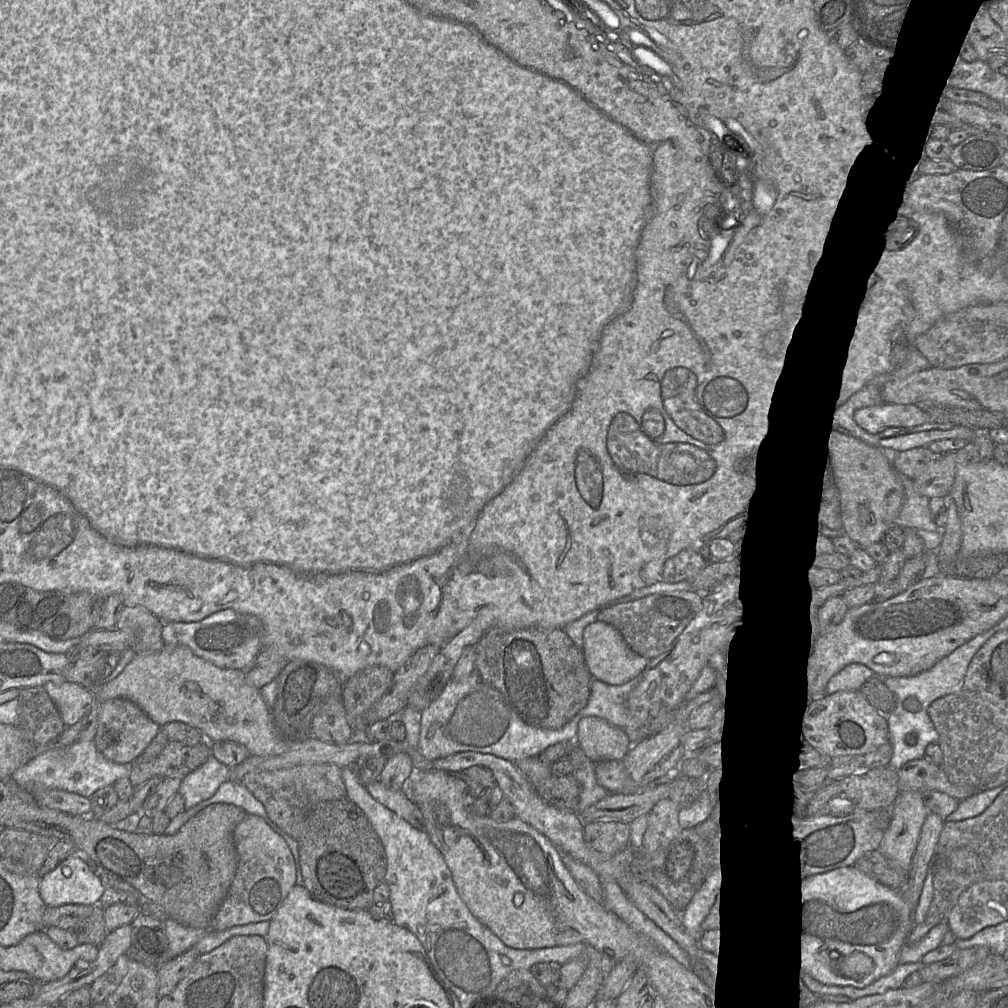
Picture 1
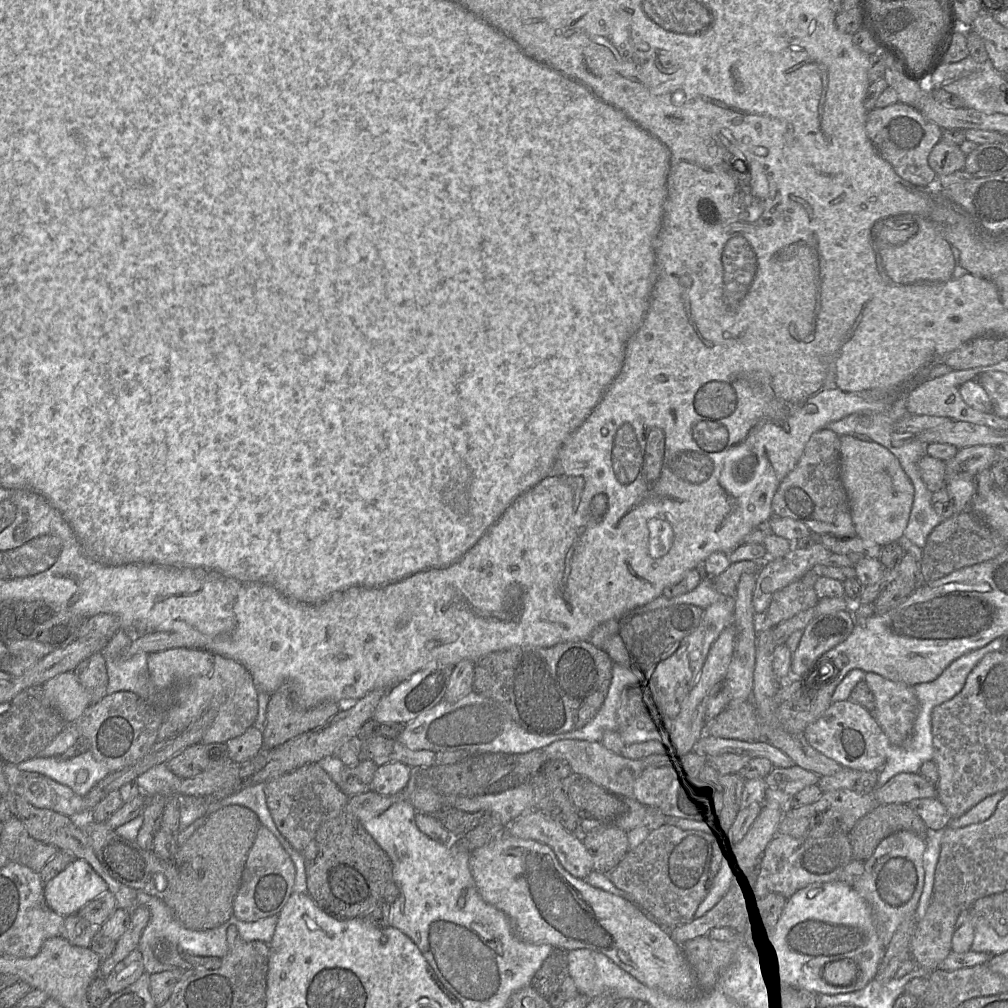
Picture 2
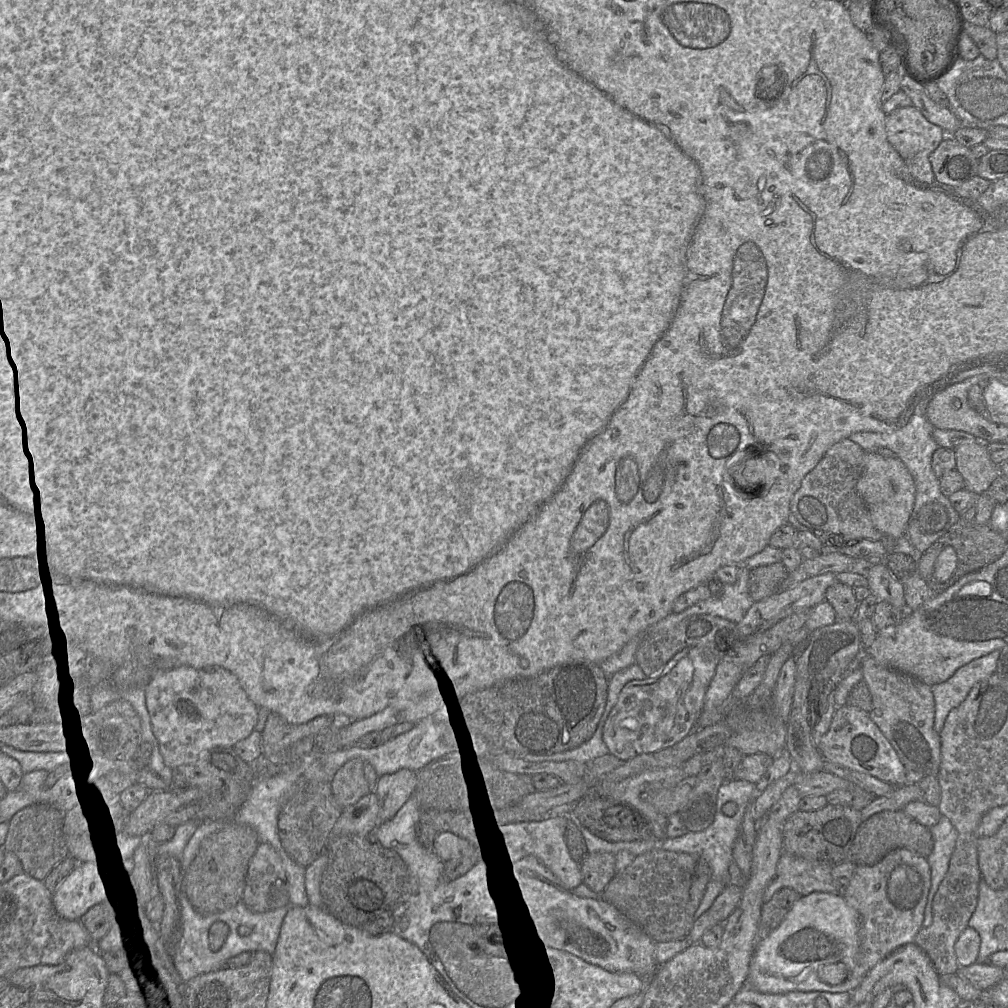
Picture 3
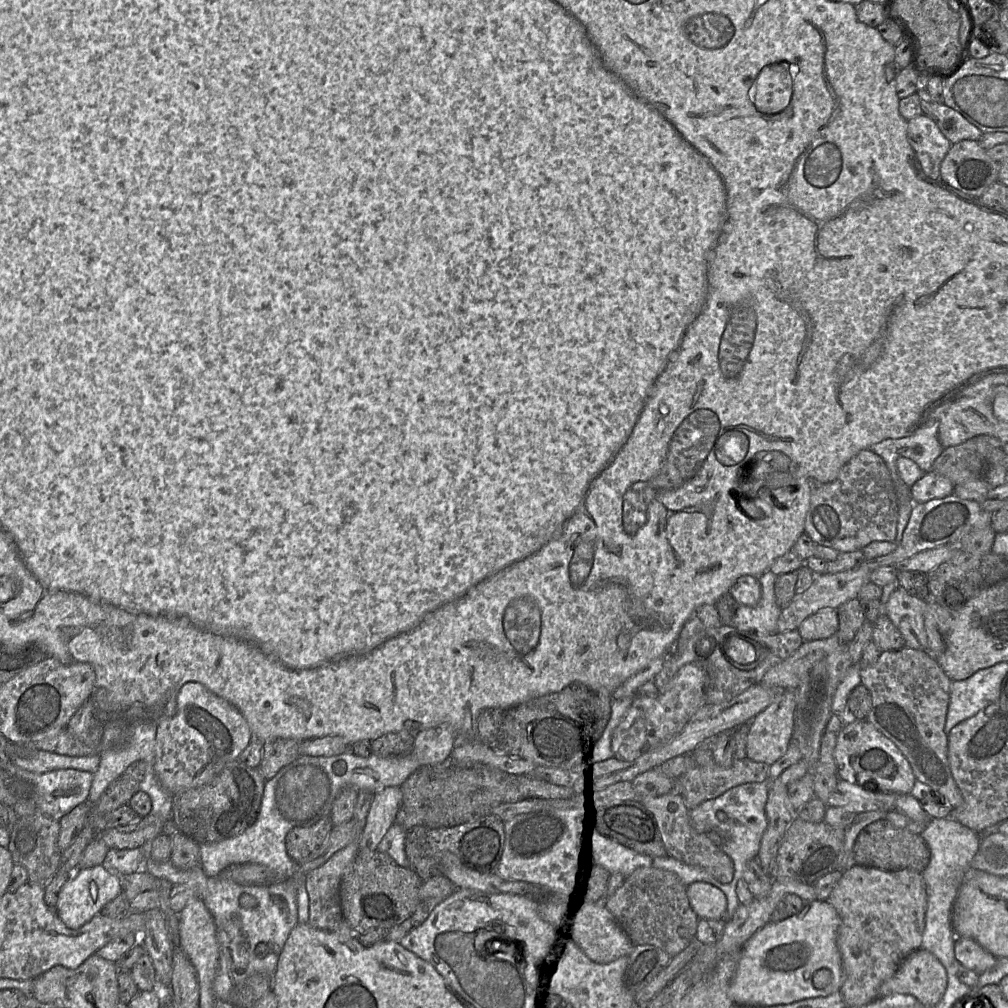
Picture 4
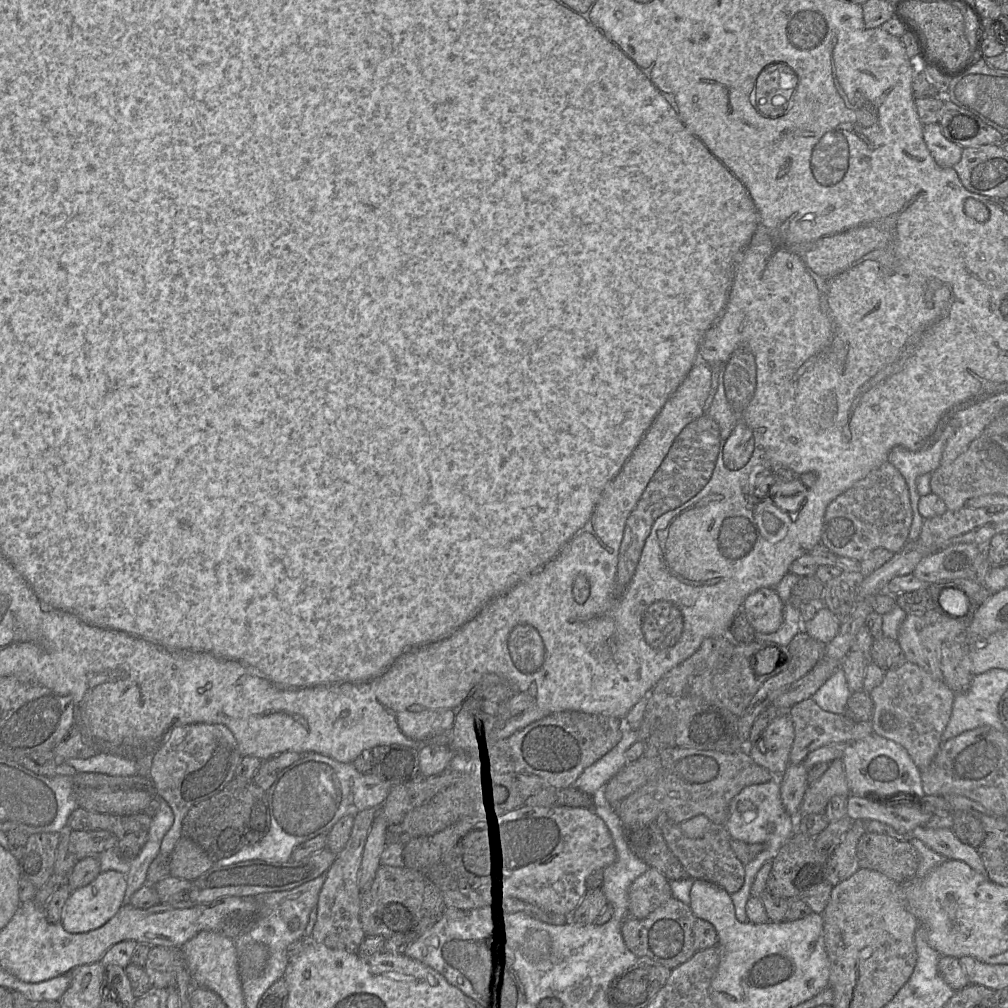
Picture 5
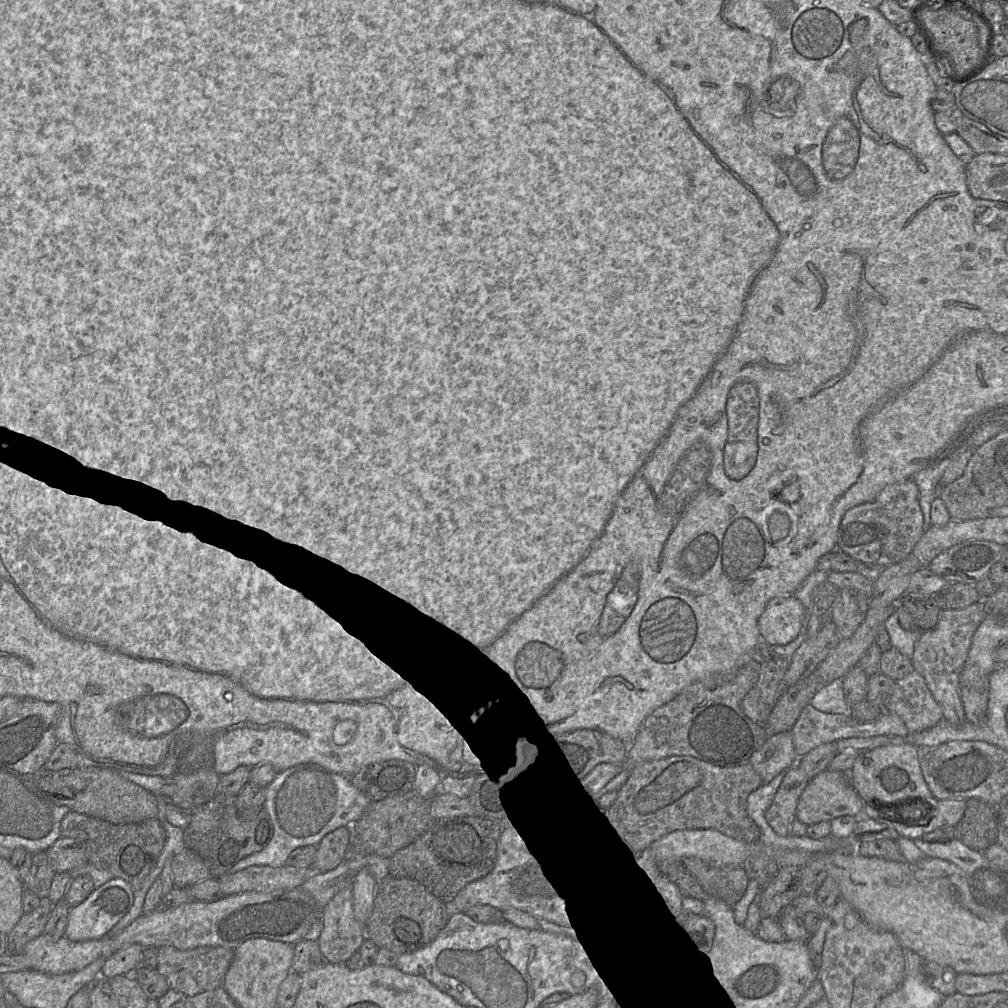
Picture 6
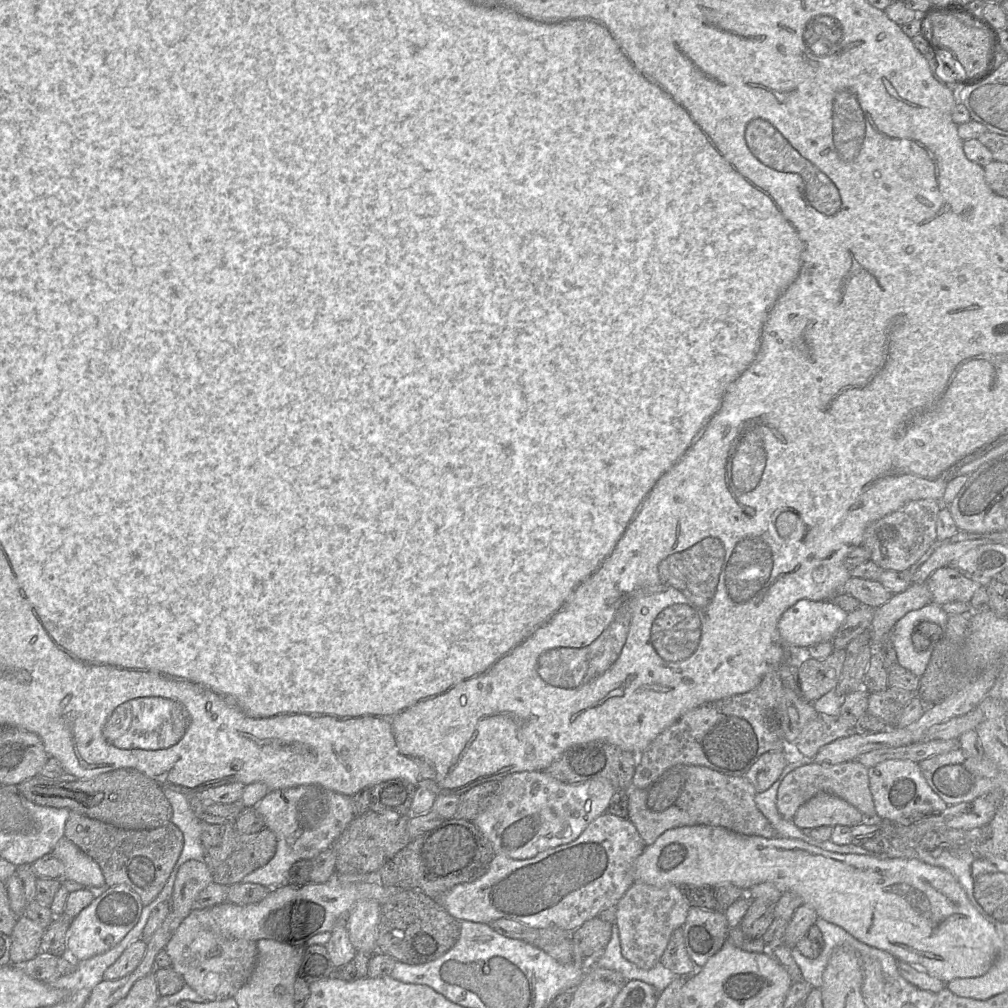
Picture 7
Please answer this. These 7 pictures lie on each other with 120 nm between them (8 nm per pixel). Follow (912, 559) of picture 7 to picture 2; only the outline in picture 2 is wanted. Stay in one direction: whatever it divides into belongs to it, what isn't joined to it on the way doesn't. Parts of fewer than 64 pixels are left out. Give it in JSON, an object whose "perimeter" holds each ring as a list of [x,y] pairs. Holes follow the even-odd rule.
{"perimeter":[[[827,428],[815,432],[807,442],[795,468],[781,481],[773,499],[772,513],[804,523],[811,533],[854,537],[846,491],[840,479],[840,437]]]}

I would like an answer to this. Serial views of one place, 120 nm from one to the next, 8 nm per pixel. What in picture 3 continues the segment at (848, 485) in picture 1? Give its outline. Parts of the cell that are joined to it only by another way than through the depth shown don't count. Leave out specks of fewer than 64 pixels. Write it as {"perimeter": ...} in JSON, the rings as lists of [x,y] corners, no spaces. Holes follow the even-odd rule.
{"perimeter":[[[865,451],[863,470],[856,490],[865,503],[874,526],[885,538],[897,539],[905,534],[914,507],[916,490],[911,474],[899,458]]]}

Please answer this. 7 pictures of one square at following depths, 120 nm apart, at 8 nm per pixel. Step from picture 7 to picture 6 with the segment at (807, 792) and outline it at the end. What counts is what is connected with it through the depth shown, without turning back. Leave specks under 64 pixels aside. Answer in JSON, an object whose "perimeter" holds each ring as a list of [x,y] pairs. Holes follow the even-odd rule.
{"perimeter":[[[795,765],[783,777],[771,806],[765,813],[765,819],[780,836],[790,835],[790,827],[796,819],[799,797],[810,779]]]}

